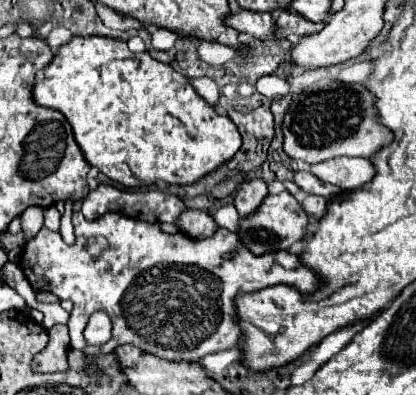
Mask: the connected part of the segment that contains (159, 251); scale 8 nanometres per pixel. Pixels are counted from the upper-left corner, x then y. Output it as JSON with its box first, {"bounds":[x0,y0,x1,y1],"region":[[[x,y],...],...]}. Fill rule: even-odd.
{"bounds":[20,212,320,362],"region":[[[74,212],[72,224],[74,224],[74,234],[76,234],[74,246],[64,244],[60,232],[48,232],[46,228],[42,228],[36,234],[36,238],[24,246],[20,266],[30,286],[34,288],[34,292],[52,292],[58,298],[68,298],[74,302],[74,310],[68,322],[72,348],[78,348],[90,356],[98,352],[112,352],[116,346],[122,346],[122,344],[134,344],[164,360],[196,362],[202,356],[212,352],[214,340],[218,336],[226,336],[234,328],[234,320],[236,320],[234,318],[234,296],[238,292],[256,292],[256,290],[274,286],[274,284],[288,284],[308,294],[308,292],[314,292],[314,288],[318,288],[320,284],[318,276],[306,266],[302,266],[296,254],[278,250],[278,252],[270,252],[264,256],[254,256],[240,244],[238,236],[226,228],[216,230],[214,236],[210,238],[192,240],[190,236],[182,232],[164,234],[158,228],[158,224],[138,222],[118,212],[108,212],[102,218],[92,220],[92,222],[88,222],[80,212]],[[98,236],[108,240],[108,248],[100,252],[98,256],[92,256],[88,252],[88,246]],[[226,252],[232,252],[234,258],[224,260],[222,256]],[[96,310],[104,310],[114,322],[112,338],[102,346],[90,346],[82,334],[90,314]]]}

